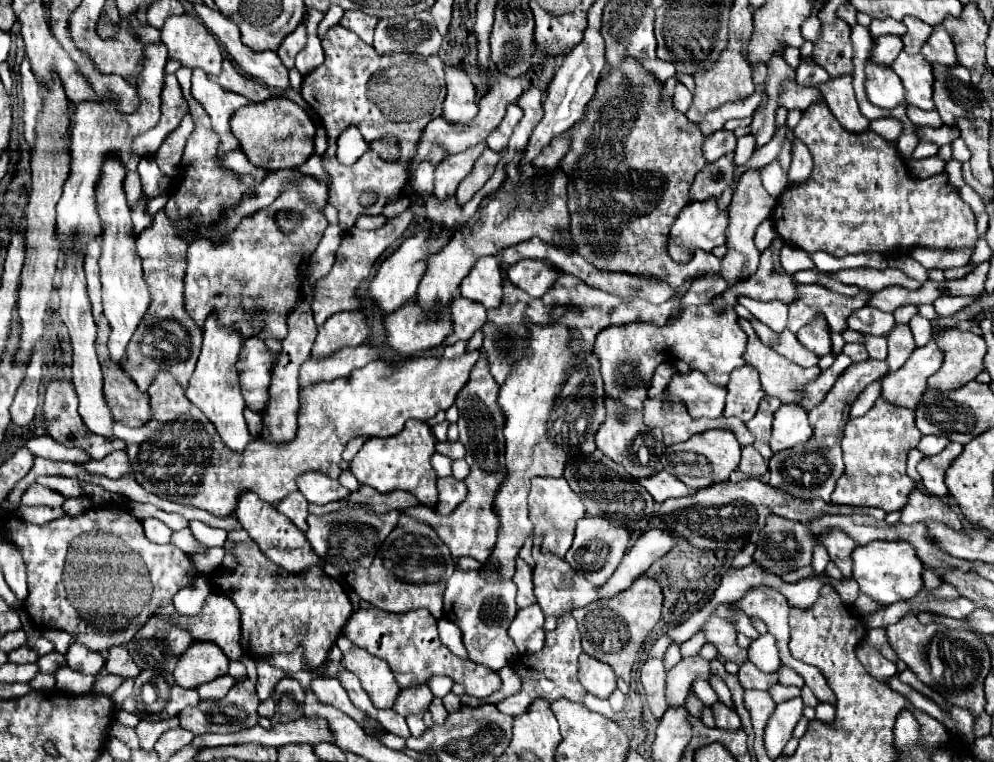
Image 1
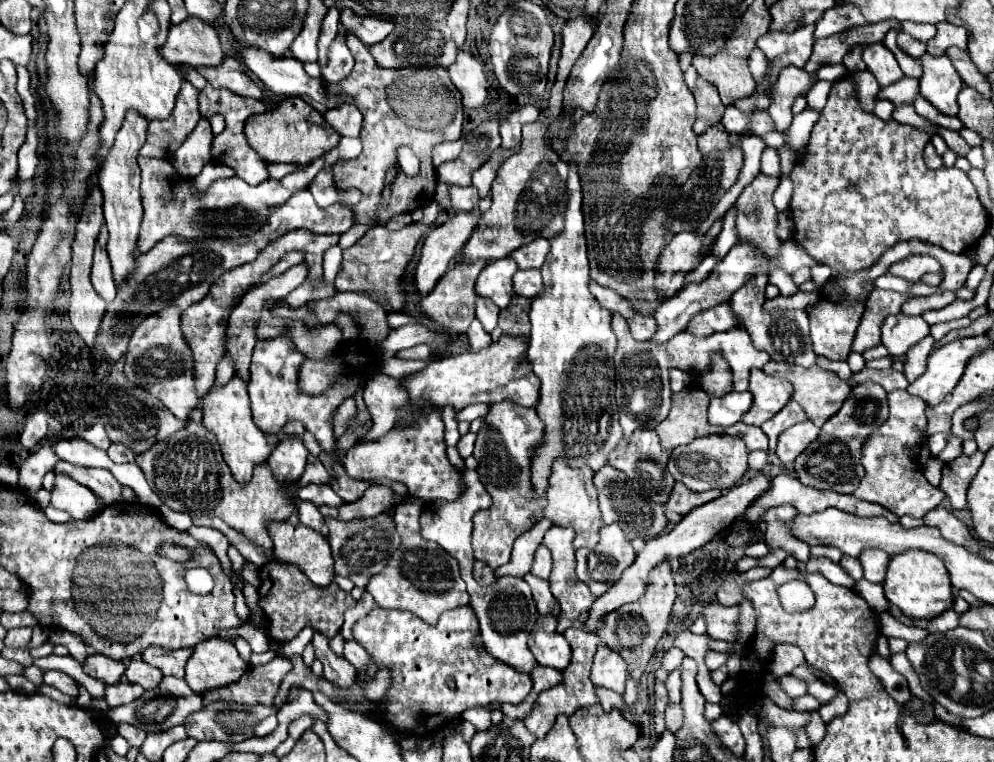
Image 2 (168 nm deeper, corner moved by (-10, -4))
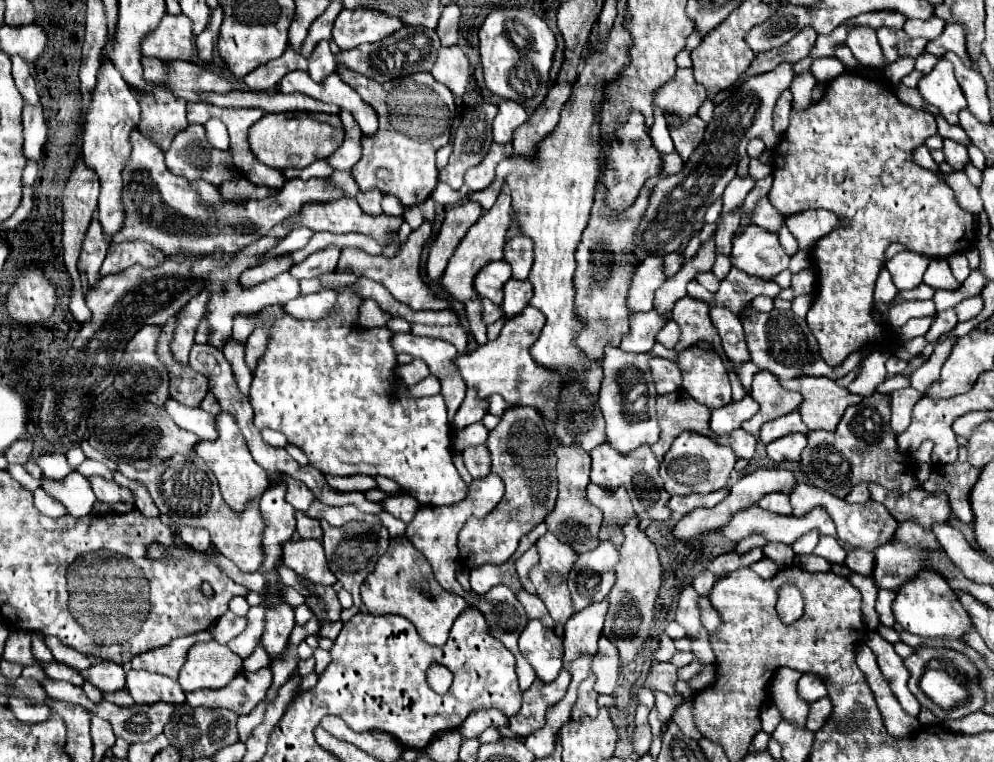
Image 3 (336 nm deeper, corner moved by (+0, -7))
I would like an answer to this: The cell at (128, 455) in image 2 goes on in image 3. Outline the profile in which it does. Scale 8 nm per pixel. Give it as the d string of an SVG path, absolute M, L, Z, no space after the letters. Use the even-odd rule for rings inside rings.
M119 471L113 473L114 480L122 487L130 489L136 497L136 508L147 517L158 517L160 511L154 504L147 489L138 481L130 480Z

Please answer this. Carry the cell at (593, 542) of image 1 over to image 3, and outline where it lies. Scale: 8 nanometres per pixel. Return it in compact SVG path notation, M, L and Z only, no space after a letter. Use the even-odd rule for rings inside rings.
M602 541L594 551L578 557L568 577L574 611L582 611L584 607L608 597L616 581L614 565L618 563L618 559L620 553L610 541Z

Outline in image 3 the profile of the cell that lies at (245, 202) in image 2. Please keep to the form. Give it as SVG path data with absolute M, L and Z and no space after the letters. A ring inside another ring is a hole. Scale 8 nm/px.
M134 131L130 135L130 159L122 171L122 205L124 205L124 223L120 231L112 235L112 243L142 239L162 249L166 255L178 251L194 255L210 255L216 249L224 255L234 255L242 251L252 241L264 237L276 223L284 221L288 215L298 213L308 203L330 203L346 197L346 193L334 185L332 177L314 177L308 181L292 179L284 185L280 195L266 199L248 199L242 203L224 201L218 187L198 179L186 181L168 171L164 165L164 153L148 137ZM208 207L214 207L216 217L208 219Z

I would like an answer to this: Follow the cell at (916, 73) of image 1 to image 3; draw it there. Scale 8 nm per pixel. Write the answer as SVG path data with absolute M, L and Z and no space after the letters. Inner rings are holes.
M942 59L932 73L924 75L918 83L918 91L926 103L942 111L942 117L950 125L958 125L958 113L966 109L968 103L954 77L954 67L950 61Z

